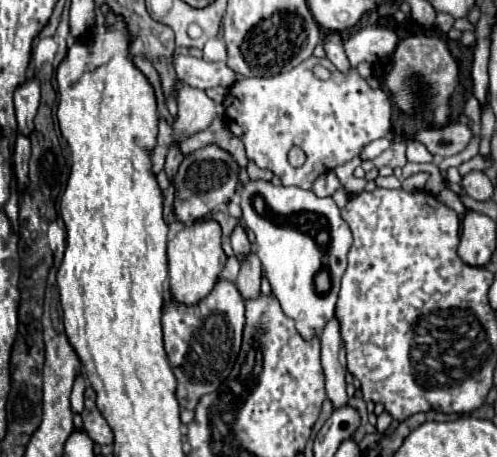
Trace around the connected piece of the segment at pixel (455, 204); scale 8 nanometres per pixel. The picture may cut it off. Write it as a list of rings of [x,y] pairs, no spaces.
[[[444,188],[441,192],[439,192],[437,198],[446,206],[456,211],[458,215],[463,213],[465,214],[466,208],[463,206],[463,203],[460,201],[459,195],[450,190],[449,188]]]

